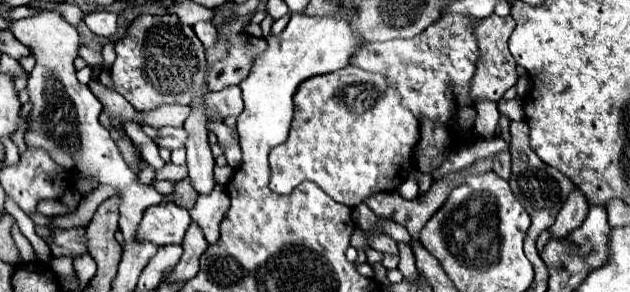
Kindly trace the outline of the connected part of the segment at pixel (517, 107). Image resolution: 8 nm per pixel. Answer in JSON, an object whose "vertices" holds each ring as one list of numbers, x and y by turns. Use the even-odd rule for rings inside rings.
{"vertices":[[520,98,500,100,498,110,500,110,500,114,506,114,512,120,524,120,524,106,522,106,522,100]]}

